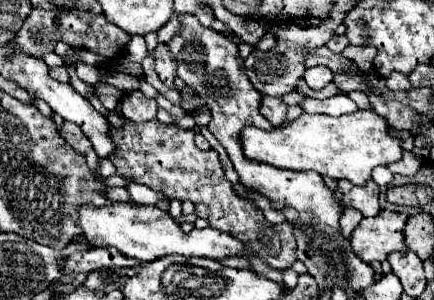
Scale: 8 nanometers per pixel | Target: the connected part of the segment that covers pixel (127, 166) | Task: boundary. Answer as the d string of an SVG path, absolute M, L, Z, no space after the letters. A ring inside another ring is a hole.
M157 119L147 123L125 121L123 129L111 129L111 137L117 143L117 151L109 159L119 175L131 177L135 183L147 185L169 199L191 201L195 205L195 215L207 219L209 227L237 237L271 267L287 269L293 265L297 259L293 225L269 225L253 201L237 197L231 183L225 179L217 151L197 149L193 131L163 125Z

